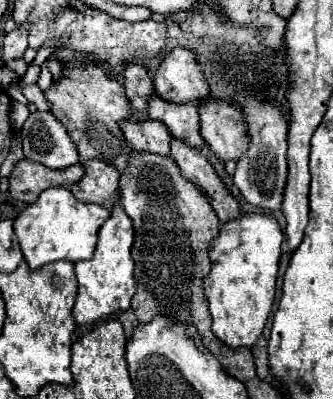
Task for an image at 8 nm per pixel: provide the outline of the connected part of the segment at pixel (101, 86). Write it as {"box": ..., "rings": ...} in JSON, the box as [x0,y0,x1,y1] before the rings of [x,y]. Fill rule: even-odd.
{"box":[45,64,131,172],"rings":[[[93,64],[79,68],[63,68],[61,80],[53,82],[45,96],[51,102],[51,112],[67,128],[69,136],[77,144],[81,166],[95,158],[115,166],[119,172],[127,168],[131,146],[127,146],[119,122],[131,118],[131,104],[125,96],[125,88],[117,80],[109,78],[103,68]]]}

